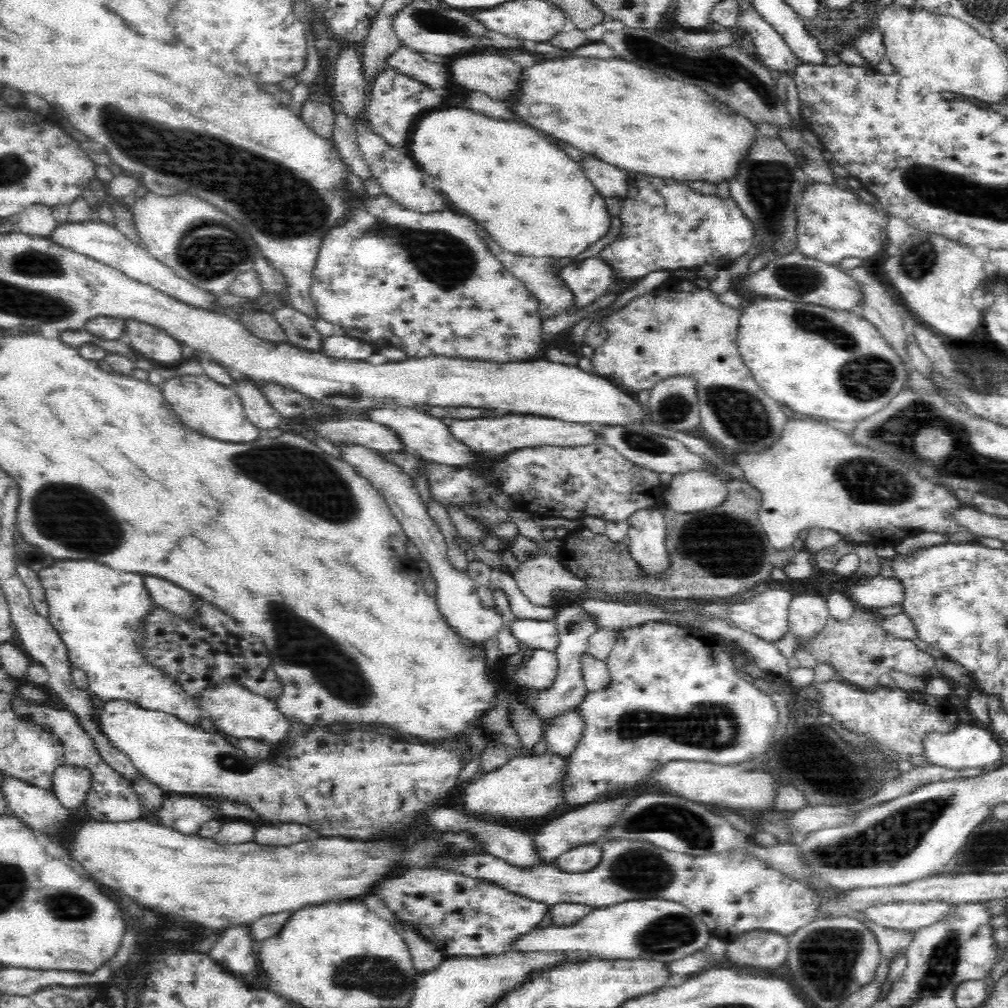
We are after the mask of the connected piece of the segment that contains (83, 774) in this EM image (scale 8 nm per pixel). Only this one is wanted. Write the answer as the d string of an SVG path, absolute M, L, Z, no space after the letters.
M62 765L56 768L51 790L56 798L68 809L76 809L87 798L94 776L87 768Z

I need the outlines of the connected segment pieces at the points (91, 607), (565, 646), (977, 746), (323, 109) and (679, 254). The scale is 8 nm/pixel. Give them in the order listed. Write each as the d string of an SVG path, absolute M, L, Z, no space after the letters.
M56 560L56 562L51 567L37 567L37 575L40 582L45 588L46 600L48 602L48 607L50 610L50 616L47 617L48 622L56 629L56 632L60 635L63 643L67 646L69 654L69 663L71 668L80 668L84 670L87 674L87 680L89 684L88 691L90 694L96 695L102 700L124 700L124 702L134 703L134 705L142 708L146 708L149 711L164 711L169 715L176 715L178 718L182 719L186 724L192 726L198 726L200 722L200 716L202 712L196 706L196 703L192 702L192 697L188 693L184 693L182 687L173 679L170 678L165 672L162 672L157 666L152 666L142 654L141 646L139 642L141 641L142 629L141 620L146 614L150 614L157 605L151 599L148 589L145 587L145 582L143 575L141 573L133 573L126 571L117 571L113 568L108 568L104 564L98 564L98 562L92 562L92 560Z
M562 606L561 609L558 610L554 621L557 624L557 635L560 640L558 650L560 665L555 682L552 683L552 686L548 687L546 691L540 691L539 694L531 692L531 694L526 695L526 700L530 702L530 704L535 705L536 716L548 718L549 720L561 714L566 714L570 708L577 707L588 694L588 689L586 688L581 673L581 656L586 651L589 651L589 636L600 629L596 619L588 617L588 615L584 613L584 609L580 608L580 606Z
M960 723L953 731L947 734L930 734L923 740L924 761L936 766L966 771L980 767L991 768L1000 763L1002 750L1000 744L992 736L993 732L978 727L978 723Z
M307 99L302 104L300 116L303 122L316 134L334 143L335 113L324 102Z
M645 175L642 180L632 180L628 184L628 194L622 200L619 218L622 221L619 235L599 253L604 263L616 270L618 278L638 280L654 270L676 270L676 268L694 268L696 264L712 262L719 268L728 268L732 262L716 262L716 254L728 250L732 258L746 254L753 246L755 228L746 218L733 199L724 199L717 195L705 195L682 182L665 184L661 177Z

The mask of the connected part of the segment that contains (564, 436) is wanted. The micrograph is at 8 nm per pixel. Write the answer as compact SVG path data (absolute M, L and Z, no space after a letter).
M491 413L489 416L473 417L468 419L453 419L448 426L451 435L456 440L463 441L468 448L483 456L503 456L516 448L534 447L537 445L552 446L584 446L599 441L599 433L590 426L590 423L573 423L556 420L552 417L540 415L522 415L507 413L499 416Z

